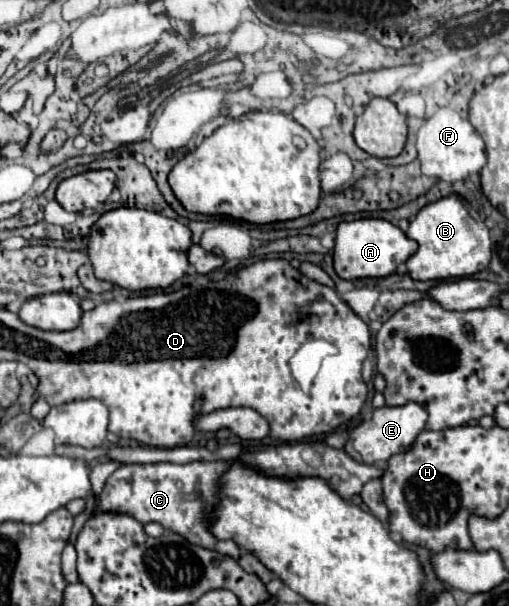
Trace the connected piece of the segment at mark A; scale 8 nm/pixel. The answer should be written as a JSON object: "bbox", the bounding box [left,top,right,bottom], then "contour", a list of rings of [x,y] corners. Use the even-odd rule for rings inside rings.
{"bbox":[333,219,417,279],"contour":[[[357,219],[341,221],[337,225],[337,237],[333,247],[333,265],[341,279],[365,279],[387,277],[399,263],[407,261],[417,251],[417,243],[407,239],[405,233],[385,219]]]}

